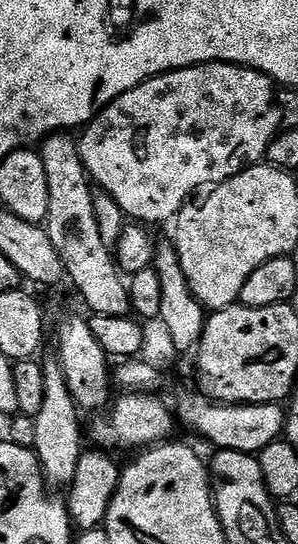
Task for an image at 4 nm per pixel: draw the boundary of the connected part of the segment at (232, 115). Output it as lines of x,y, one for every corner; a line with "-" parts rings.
214,61
204,65
194,65
188,69
175,69
172,73
163,73
160,77
150,77
147,81
142,81
137,87
125,91
116,101
110,101
103,108
103,111
96,115
82,130
83,137
78,138
79,154
87,169
87,176
104,194
111,196
116,201
121,211
132,222
146,223
148,226
155,227
158,221
170,222
174,219
192,195
206,190
208,187
219,185
223,181
228,181
230,177
237,175
242,169
247,169
250,165
258,165
266,158
267,149
271,145
272,139
281,129
278,116
273,115
276,105
277,86
275,82
264,73
258,73
255,69
250,69
244,65
230,65
224,61

